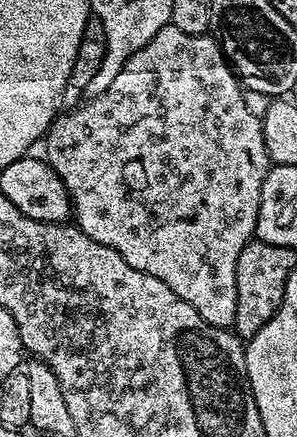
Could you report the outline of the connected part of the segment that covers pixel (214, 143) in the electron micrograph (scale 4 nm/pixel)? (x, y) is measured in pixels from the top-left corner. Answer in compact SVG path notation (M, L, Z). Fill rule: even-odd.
M164 25L155 35L155 39L147 43L147 47L139 47L139 51L135 51L135 55L127 59L123 71L115 75L111 87L107 87L103 95L89 97L86 102L86 105L79 106L74 113L66 112L58 116L43 138L44 160L48 161L49 166L57 172L59 179L63 179L67 187L72 201L72 216L75 218L77 228L91 235L95 243L103 243L111 247L111 251L119 251L119 255L127 259L131 267L147 275L155 275L155 279L167 283L167 287L171 287L171 291L175 291L175 295L179 295L183 303L191 303L191 307L195 307L195 311L199 311L199 315L203 315L207 323L220 329L229 329L235 319L237 306L235 267L239 251L243 251L245 244L254 240L263 183L271 168L271 160L264 143L262 118L251 115L251 110L245 102L243 86L232 65L226 61L221 46L212 36L187 35L187 31L179 31L179 27Z

